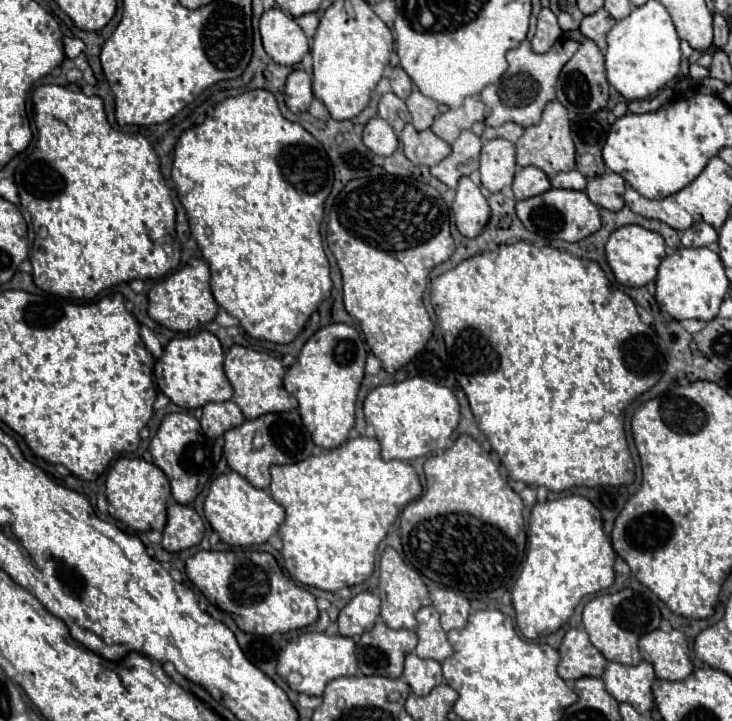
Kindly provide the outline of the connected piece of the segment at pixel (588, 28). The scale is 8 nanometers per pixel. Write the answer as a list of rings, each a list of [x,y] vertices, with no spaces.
[[[599,9],[597,13],[587,15],[587,17],[583,19],[581,31],[585,33],[585,37],[593,39],[601,51],[605,51],[605,49],[607,49],[605,37],[607,37],[607,33],[611,31],[613,25],[615,25],[615,19],[613,19],[605,9]]]

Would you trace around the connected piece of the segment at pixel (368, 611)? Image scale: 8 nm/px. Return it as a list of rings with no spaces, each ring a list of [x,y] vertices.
[[[369,591],[359,593],[339,611],[339,633],[345,637],[359,637],[375,625],[377,617],[379,597]]]

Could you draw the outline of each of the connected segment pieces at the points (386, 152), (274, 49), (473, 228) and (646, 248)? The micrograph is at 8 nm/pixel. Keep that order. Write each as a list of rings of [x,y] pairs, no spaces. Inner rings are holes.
[[[379,117],[369,119],[369,123],[365,125],[363,143],[365,143],[373,153],[383,155],[383,157],[393,155],[395,149],[397,149],[397,145],[399,145],[393,127],[391,127],[385,119],[379,119]]]
[[[277,7],[261,15],[261,39],[267,55],[279,65],[297,65],[309,51],[303,29]]]
[[[469,177],[459,179],[453,213],[457,229],[465,237],[477,237],[489,221],[489,205],[481,189]]]
[[[625,225],[611,233],[605,245],[605,253],[619,283],[627,287],[643,287],[657,277],[657,267],[665,257],[665,241],[655,231],[643,229],[639,225]]]

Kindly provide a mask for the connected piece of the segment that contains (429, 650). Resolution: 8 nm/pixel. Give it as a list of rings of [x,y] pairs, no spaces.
[[[423,607],[417,611],[417,657],[421,659],[435,659],[439,663],[443,663],[447,657],[453,655],[453,647],[447,641],[445,631],[439,625],[439,613],[435,611],[435,607]]]

